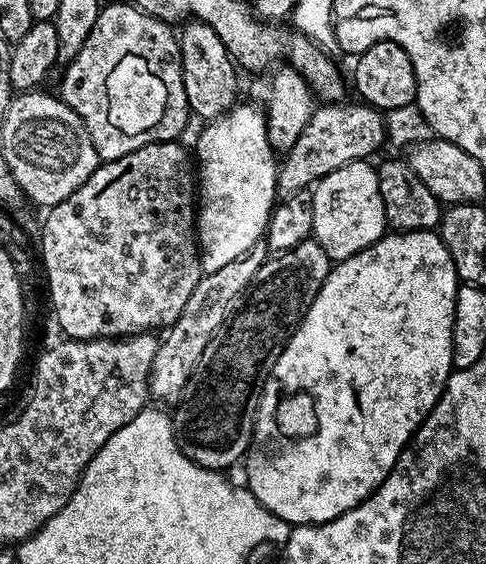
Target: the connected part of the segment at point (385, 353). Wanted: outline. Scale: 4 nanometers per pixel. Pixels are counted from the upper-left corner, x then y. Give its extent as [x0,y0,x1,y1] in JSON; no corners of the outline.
[246,230,461,527]

